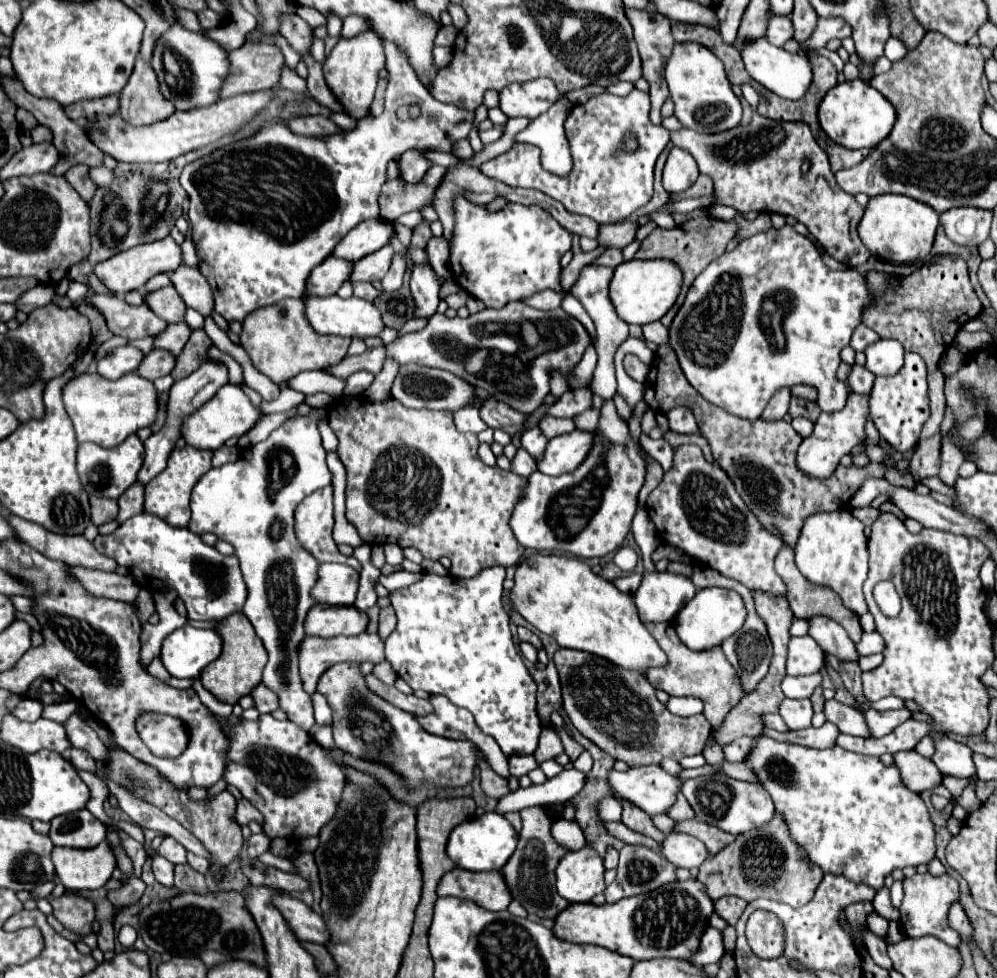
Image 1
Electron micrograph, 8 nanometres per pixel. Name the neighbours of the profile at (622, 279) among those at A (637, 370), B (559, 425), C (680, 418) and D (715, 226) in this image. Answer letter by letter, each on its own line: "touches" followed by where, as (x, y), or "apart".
A: apart
B: apart
C: apart
D: touches (681, 273)

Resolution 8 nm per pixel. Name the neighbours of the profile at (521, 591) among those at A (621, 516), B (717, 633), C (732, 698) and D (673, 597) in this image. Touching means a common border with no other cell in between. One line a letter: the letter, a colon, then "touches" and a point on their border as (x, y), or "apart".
A: touches (575, 556)
B: apart
C: touches (659, 647)
D: touches (636, 609)

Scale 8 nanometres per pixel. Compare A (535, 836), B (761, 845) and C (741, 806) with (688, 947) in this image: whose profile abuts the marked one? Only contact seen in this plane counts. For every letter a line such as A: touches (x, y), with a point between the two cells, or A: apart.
A: touches (562, 911)
B: touches (705, 889)
C: apart

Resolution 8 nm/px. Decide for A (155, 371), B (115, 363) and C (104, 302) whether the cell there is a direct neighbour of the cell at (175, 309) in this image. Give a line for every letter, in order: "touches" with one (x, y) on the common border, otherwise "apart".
A: apart
B: apart
C: touches (155, 314)

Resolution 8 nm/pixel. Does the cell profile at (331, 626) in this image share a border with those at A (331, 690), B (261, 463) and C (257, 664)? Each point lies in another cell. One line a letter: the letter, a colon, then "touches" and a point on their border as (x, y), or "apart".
A: apart
B: touches (305, 618)
C: apart

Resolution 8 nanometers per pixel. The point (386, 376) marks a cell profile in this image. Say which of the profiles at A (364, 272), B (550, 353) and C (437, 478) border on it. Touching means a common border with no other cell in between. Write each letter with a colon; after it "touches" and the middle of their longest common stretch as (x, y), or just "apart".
A: apart
B: touches (394, 359)
C: touches (375, 401)

